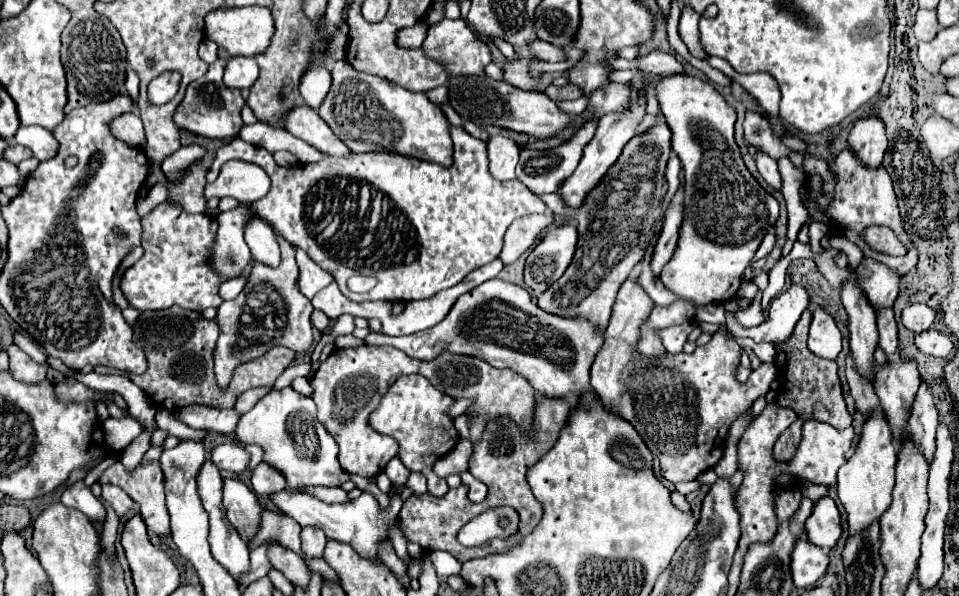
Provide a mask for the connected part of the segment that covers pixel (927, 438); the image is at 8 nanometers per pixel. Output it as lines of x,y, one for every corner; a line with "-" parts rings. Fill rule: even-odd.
920,382
908,418
908,430
912,432
920,450
924,450
928,462
932,460
932,440
936,436
936,422
938,422
938,410
934,406
934,396
930,392
930,386
926,382

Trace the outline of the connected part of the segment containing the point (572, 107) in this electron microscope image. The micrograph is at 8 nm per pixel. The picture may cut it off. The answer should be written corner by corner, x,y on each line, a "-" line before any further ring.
582,96
578,100
568,100
568,102
558,102
558,106
564,110
564,112
572,112
572,114
582,114
588,106
588,98

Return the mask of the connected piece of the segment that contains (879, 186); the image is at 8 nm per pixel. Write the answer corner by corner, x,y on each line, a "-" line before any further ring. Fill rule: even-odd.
846,148
836,156
836,160
832,164
832,172
838,178
838,184
836,184
834,200
826,210
826,216
836,224
836,228
834,228
836,234
844,234
848,240
852,240
856,246
860,246
864,256
880,260
880,262
888,264
890,268
896,268
898,272
904,272
904,274
908,270
912,270
916,266
916,262
918,262
918,250
916,250
916,244
912,244
910,236
906,234
906,230
902,226
902,218
900,218
900,212
898,212
898,200
896,200
896,194
894,194
894,188
892,188
890,174
884,170
884,166
868,168
866,164
860,164
858,156
850,148
-
872,224
890,226
896,232
896,236
908,246
908,254
902,256
902,258
888,256
888,254
876,252
874,248
864,244
862,242
862,230
866,230

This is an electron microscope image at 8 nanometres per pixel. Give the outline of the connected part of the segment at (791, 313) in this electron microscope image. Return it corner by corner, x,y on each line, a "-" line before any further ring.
790,284
786,292
776,296
770,304
770,316
764,324
756,328
742,328
734,318
734,314
740,310
738,298
724,302
726,311
726,326
730,332
739,338
752,338
754,342
770,342
780,344
790,334
796,322
800,320
800,314
810,306
810,294
804,288
804,284

